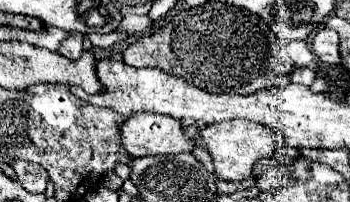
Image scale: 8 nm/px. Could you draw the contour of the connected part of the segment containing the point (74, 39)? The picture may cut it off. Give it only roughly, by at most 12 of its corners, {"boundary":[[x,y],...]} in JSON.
{"boundary":[[72,32],[58,54],[76,60],[82,54],[82,34]]}

